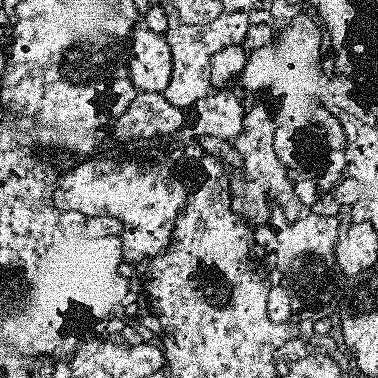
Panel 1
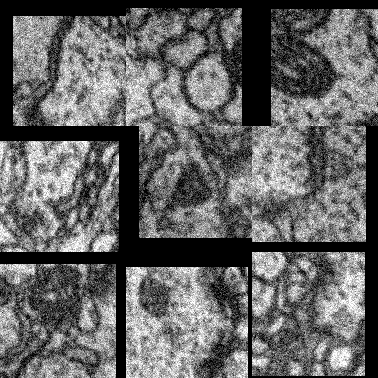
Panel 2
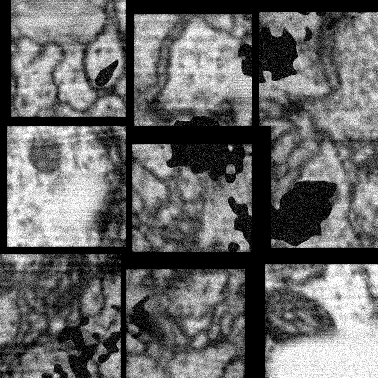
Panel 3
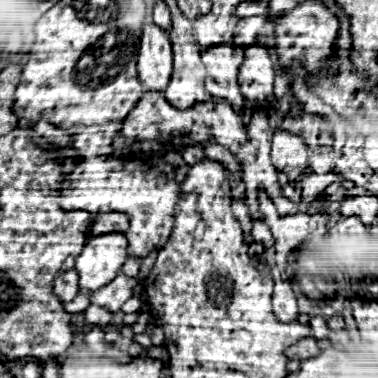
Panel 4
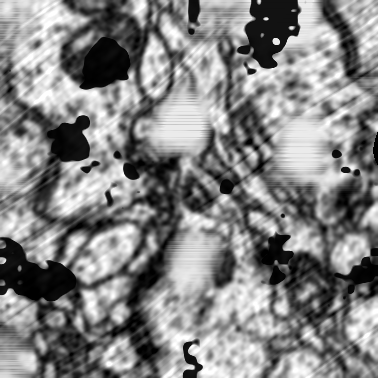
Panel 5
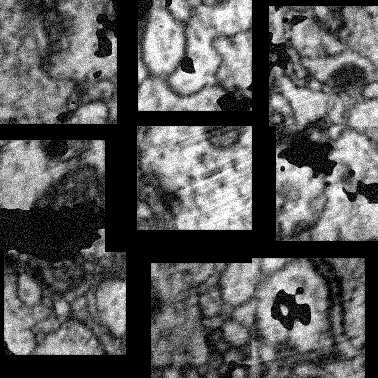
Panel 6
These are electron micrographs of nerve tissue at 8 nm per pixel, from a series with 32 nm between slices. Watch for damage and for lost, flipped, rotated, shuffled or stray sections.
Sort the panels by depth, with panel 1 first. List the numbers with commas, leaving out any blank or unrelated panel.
1, 4, 6, 3, 2, 5

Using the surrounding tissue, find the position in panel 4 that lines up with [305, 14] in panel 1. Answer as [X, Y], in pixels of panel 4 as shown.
[314, 5]

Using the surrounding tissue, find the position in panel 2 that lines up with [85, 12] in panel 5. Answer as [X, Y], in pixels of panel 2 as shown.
[307, 30]

